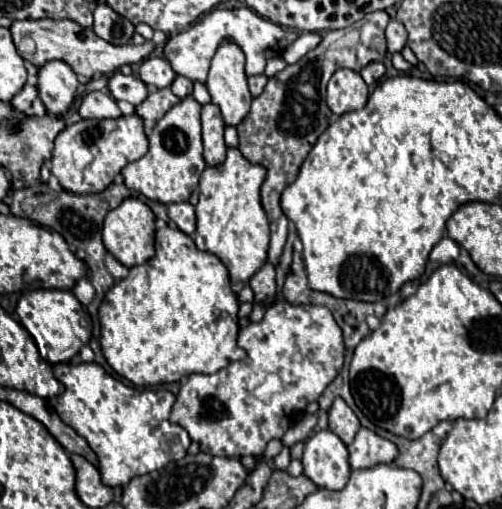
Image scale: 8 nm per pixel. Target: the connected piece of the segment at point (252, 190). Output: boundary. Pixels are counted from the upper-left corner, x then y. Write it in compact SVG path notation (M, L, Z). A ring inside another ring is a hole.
M227 148L223 164L207 166L199 180L195 246L215 254L227 266L231 282L249 282L267 260L269 220L259 196L265 174L267 170L249 162L239 148Z

